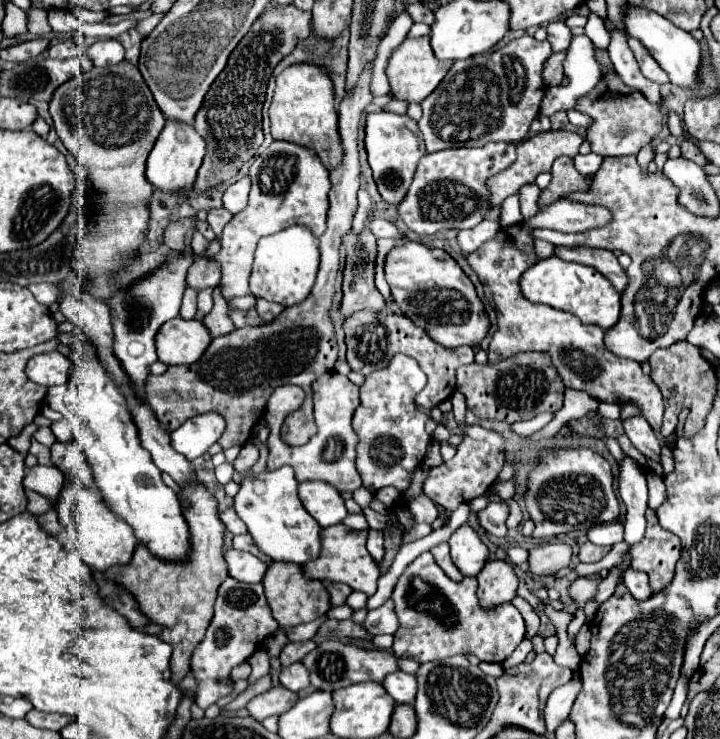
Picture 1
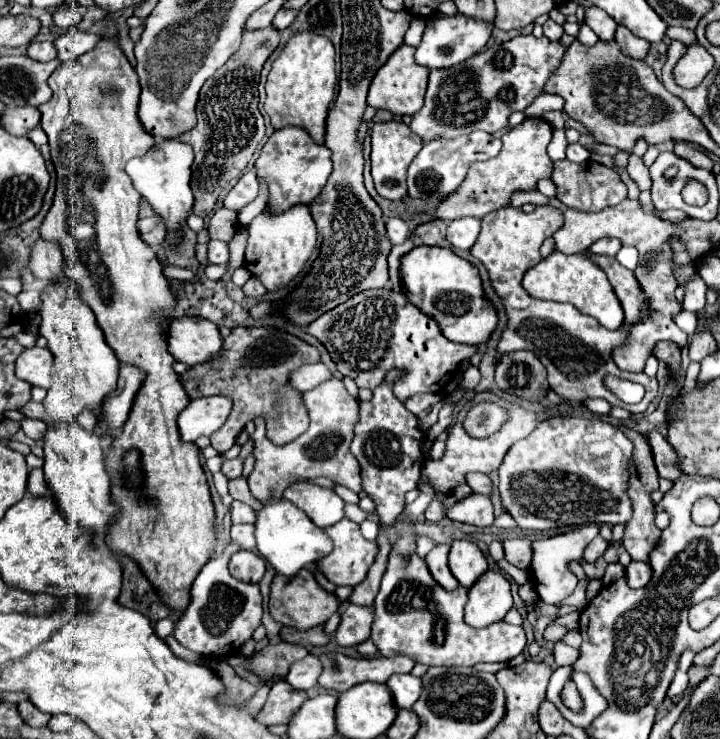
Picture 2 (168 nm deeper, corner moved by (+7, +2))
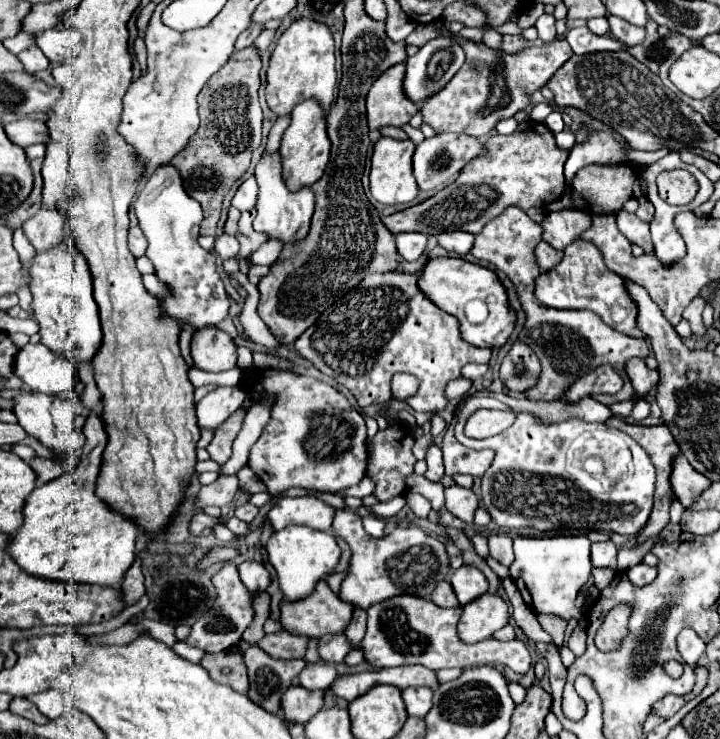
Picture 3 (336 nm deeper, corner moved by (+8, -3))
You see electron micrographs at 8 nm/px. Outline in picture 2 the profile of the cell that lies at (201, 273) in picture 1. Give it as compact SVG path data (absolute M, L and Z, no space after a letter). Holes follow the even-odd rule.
M209 242L209 250L207 250L207 260L209 264L225 264L229 260L229 246L225 242Z

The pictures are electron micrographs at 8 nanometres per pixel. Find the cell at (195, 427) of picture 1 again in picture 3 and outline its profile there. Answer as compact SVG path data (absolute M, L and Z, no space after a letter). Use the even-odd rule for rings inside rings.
M242 385L216 387L196 403L198 425L216 429L242 405L244 397L246 397L246 389Z

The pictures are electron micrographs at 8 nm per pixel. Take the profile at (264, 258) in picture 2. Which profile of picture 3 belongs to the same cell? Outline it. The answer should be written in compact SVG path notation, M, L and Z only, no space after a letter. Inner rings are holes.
M264 153L260 161L256 163L256 173L254 173L260 193L258 193L258 215L254 219L254 229L268 233L268 237L278 237L284 243L300 241L308 235L310 229L310 219L314 213L314 191L310 187L302 187L298 191L290 191L282 179L282 161L280 153Z

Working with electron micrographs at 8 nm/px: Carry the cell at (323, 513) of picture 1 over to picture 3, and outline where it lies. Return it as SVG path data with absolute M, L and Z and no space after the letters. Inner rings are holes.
M284 497L268 513L272 531L280 531L288 525L306 525L318 531L330 531L334 519L334 507L316 497Z

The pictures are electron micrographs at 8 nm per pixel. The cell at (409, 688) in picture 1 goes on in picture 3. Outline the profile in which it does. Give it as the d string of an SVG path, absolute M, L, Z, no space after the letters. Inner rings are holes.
M426 687L404 689L402 697L404 697L406 709L412 717L426 717L426 713L432 709L432 691Z

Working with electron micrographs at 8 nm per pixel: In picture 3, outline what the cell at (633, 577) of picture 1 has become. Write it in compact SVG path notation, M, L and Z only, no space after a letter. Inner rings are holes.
M640 563L640 565L632 567L632 569L628 569L628 577L630 577L630 581L632 581L634 585L646 585L646 583L654 581L654 577L656 577L656 567L650 567L650 565L646 565L646 563Z

